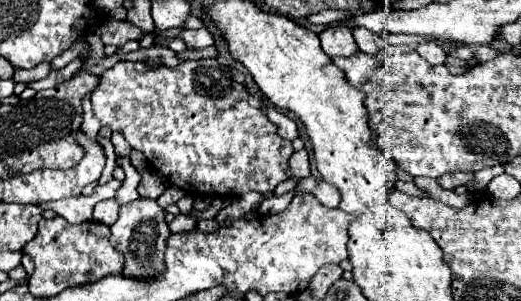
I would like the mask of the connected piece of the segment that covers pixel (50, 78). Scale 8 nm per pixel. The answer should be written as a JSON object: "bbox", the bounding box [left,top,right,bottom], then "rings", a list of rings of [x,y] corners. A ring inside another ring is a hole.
{"bbox":[27,59,83,91],"rings":[[[76,59],[62,69],[52,70],[46,78],[28,83],[27,87],[36,91],[53,88],[63,81],[69,80],[83,64],[81,59]]]}

